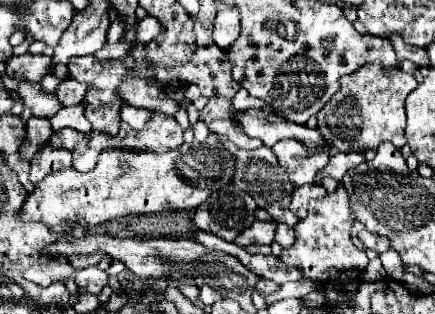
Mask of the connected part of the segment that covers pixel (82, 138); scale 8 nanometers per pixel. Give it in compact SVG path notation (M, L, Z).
M65 127L53 134L50 144L56 148L66 148L74 158L74 168L78 172L88 172L96 166L102 150L111 147L111 136L95 136L95 130L88 133Z

